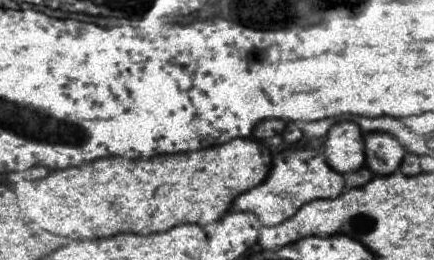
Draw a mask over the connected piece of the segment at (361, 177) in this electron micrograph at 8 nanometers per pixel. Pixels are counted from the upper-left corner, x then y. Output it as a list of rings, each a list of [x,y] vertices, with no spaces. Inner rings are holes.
[[[364,166],[364,168],[356,170],[356,172],[346,174],[348,188],[358,188],[358,186],[364,186],[364,184],[368,184],[372,178],[374,178],[374,174],[372,174],[372,170],[370,170],[368,166]]]

